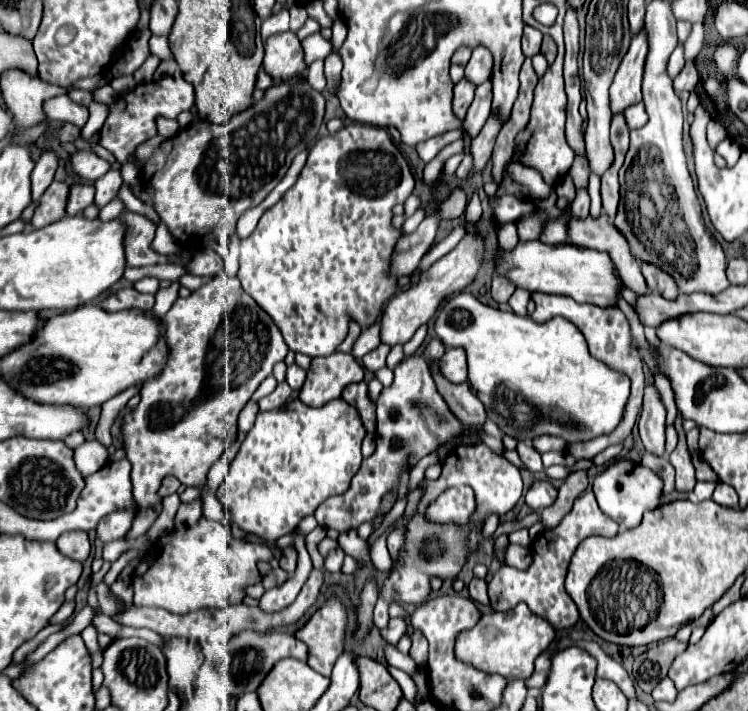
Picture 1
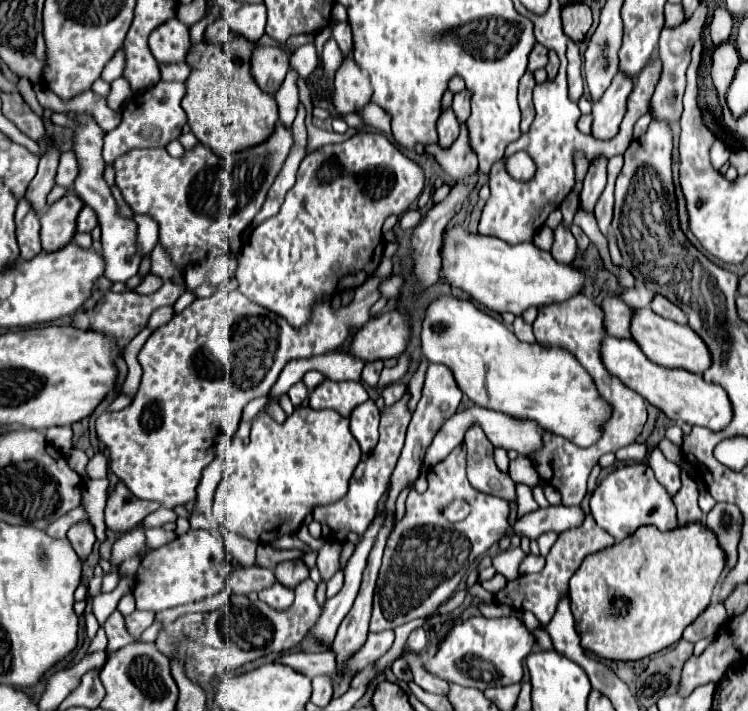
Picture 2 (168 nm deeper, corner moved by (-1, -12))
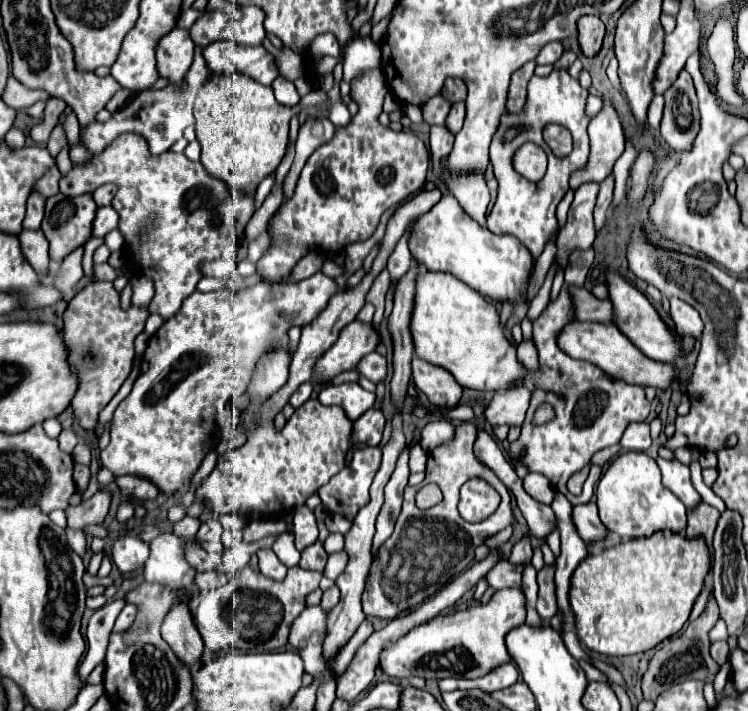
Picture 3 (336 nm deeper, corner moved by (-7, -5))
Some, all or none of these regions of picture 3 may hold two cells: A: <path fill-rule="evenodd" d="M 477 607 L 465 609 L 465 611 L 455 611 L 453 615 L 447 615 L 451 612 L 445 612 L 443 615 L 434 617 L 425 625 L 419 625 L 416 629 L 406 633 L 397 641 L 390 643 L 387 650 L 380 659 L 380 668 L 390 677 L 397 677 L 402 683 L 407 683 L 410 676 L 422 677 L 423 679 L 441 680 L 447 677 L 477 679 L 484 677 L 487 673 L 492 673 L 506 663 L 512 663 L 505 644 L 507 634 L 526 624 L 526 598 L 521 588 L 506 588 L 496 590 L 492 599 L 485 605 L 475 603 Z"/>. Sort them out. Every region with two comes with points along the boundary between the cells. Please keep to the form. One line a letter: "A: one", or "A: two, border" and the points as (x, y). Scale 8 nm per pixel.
A: one

